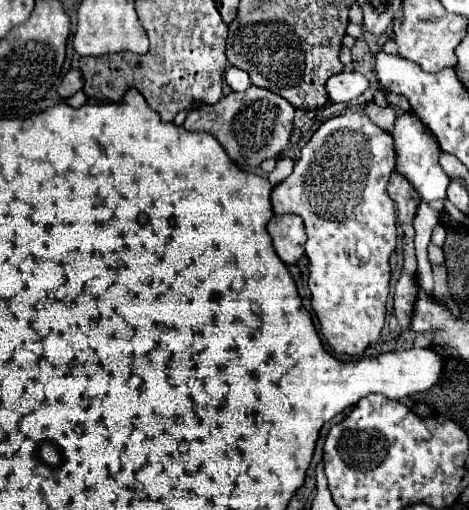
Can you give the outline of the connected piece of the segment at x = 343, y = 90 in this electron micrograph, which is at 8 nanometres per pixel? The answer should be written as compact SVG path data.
M343 70L341 74L331 76L331 80L327 80L325 88L327 88L329 102L335 104L335 102L349 102L349 100L361 96L369 88L369 82L357 72Z

